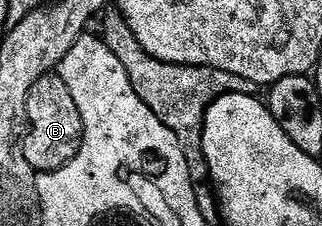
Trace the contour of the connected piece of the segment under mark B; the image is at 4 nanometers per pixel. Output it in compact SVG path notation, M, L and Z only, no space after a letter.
M57 72L41 76L41 80L37 80L33 84L27 97L27 127L21 139L25 160L29 160L29 164L37 172L56 170L75 158L75 153L79 150L82 139L81 112L77 112L77 103L73 100L73 92L69 92L69 84L65 84L65 80Z

